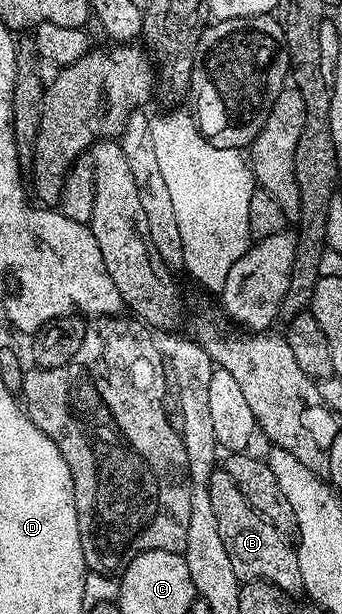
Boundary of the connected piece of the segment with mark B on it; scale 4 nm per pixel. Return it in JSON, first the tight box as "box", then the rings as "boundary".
{"box":[209,469,303,595],"boundary":[[[214,469],[209,478],[209,495],[215,521],[219,523],[219,537],[227,548],[227,557],[231,559],[231,568],[238,580],[242,583],[270,582],[284,594],[296,595],[303,587],[303,576],[299,572],[294,543],[255,513],[225,469]]]}

